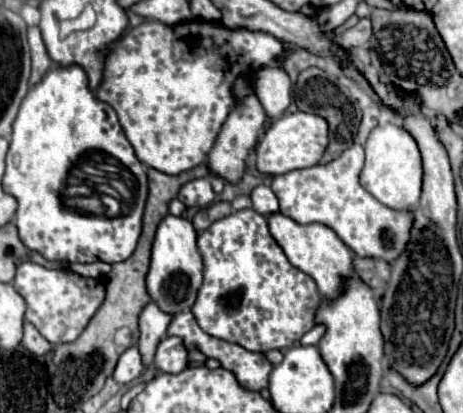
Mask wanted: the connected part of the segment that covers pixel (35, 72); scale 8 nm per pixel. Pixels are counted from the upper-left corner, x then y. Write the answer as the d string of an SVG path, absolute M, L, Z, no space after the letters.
M36 26L28 28L28 40L30 40L30 48L32 48L32 76L30 76L30 86L34 86L52 68L52 60L46 54L40 30Z

